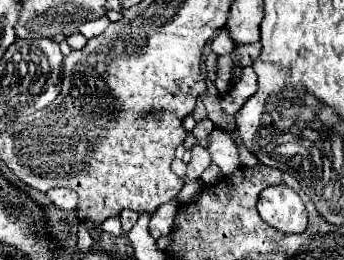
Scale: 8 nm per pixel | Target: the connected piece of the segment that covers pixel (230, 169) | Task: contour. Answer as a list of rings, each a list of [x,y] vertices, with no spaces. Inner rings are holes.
[[[219,127],[215,131],[211,131],[207,151],[209,151],[213,163],[217,163],[221,167],[223,175],[233,175],[237,171],[239,155],[237,155],[237,147],[229,133],[221,131]]]

